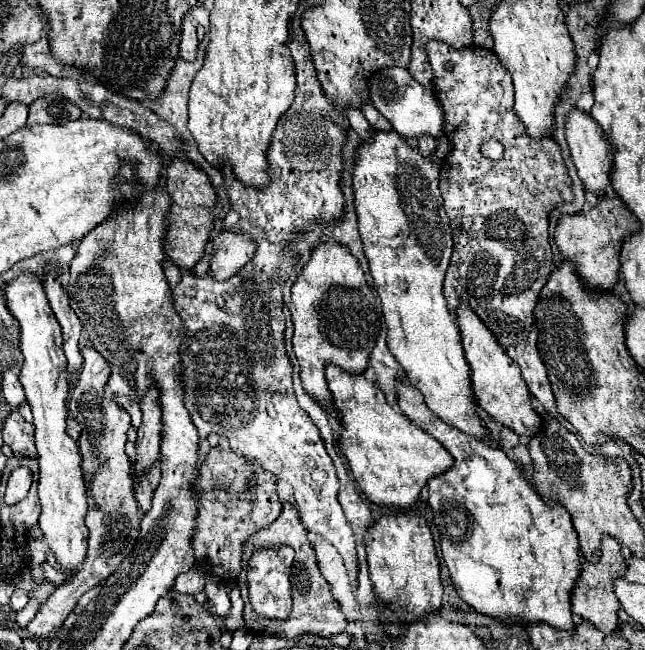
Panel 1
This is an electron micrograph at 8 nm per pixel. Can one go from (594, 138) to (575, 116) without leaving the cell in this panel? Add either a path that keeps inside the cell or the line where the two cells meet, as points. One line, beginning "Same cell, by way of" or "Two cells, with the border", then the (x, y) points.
Same cell, by way of (591, 133)

